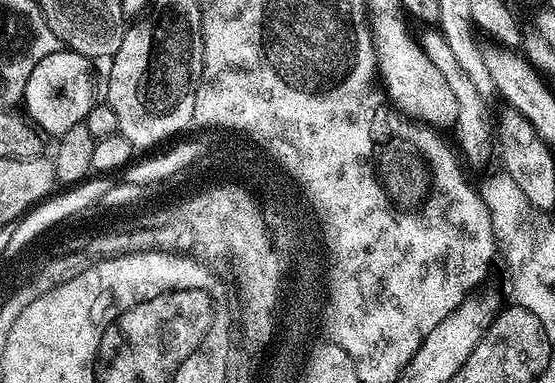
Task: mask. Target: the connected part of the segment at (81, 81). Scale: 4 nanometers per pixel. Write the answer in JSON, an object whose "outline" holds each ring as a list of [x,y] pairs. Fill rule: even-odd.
{"outline":[[[59,50],[48,54],[48,58],[40,58],[36,70],[32,70],[26,82],[26,89],[21,98],[24,109],[34,113],[34,117],[42,121],[54,137],[57,132],[63,135],[72,130],[72,126],[83,123],[96,103],[90,64],[91,57],[81,56],[78,52],[69,50]]]}

